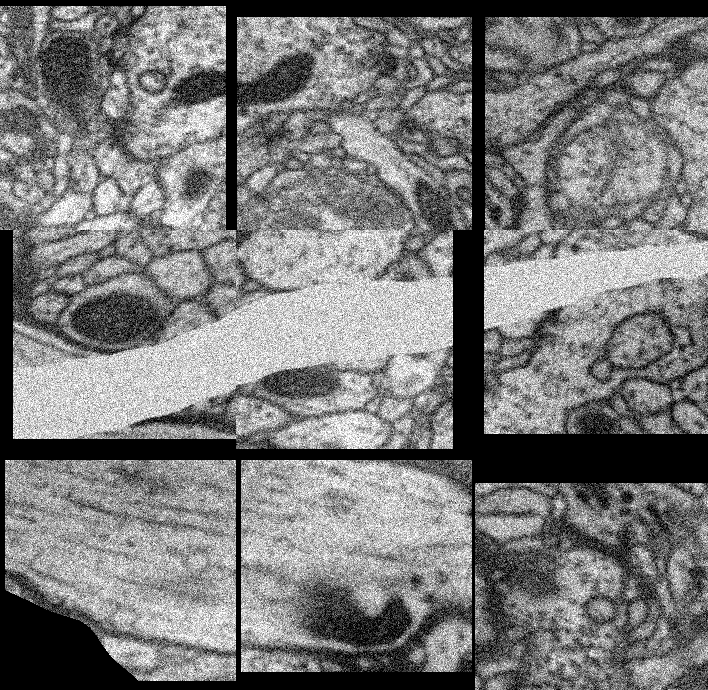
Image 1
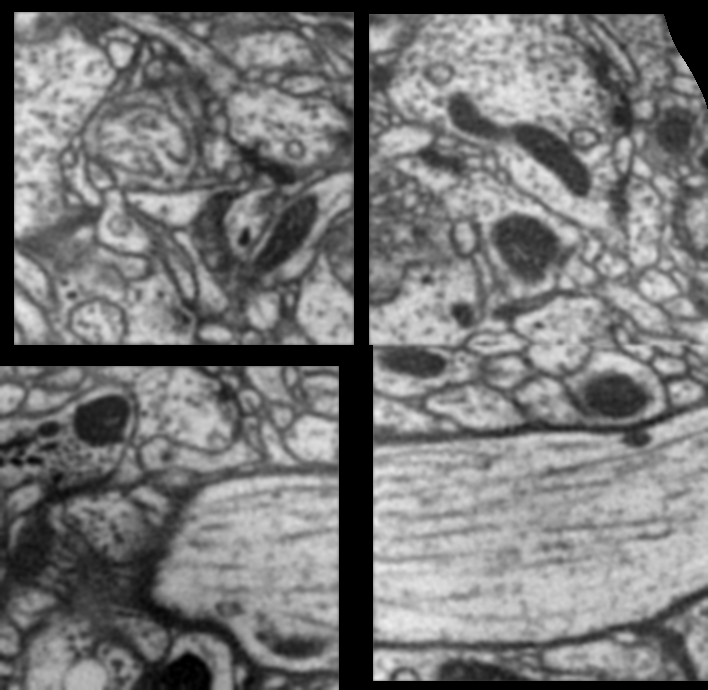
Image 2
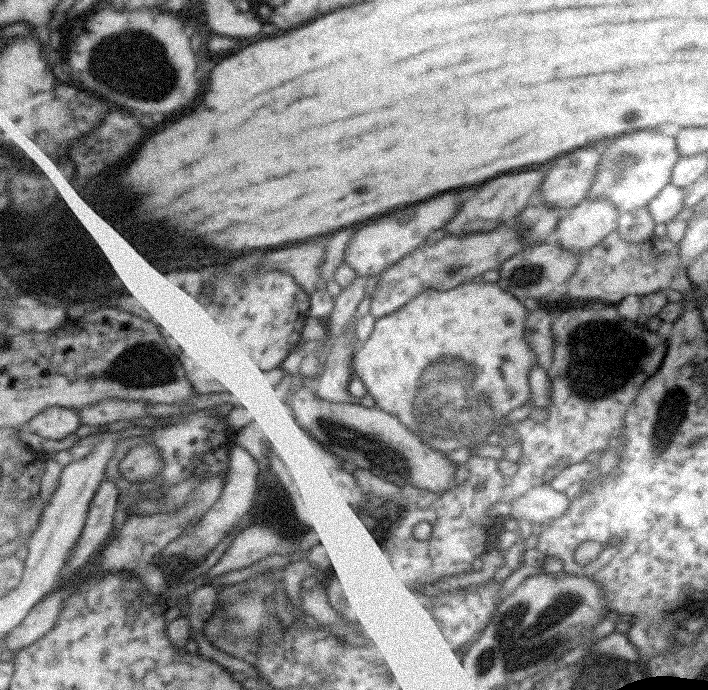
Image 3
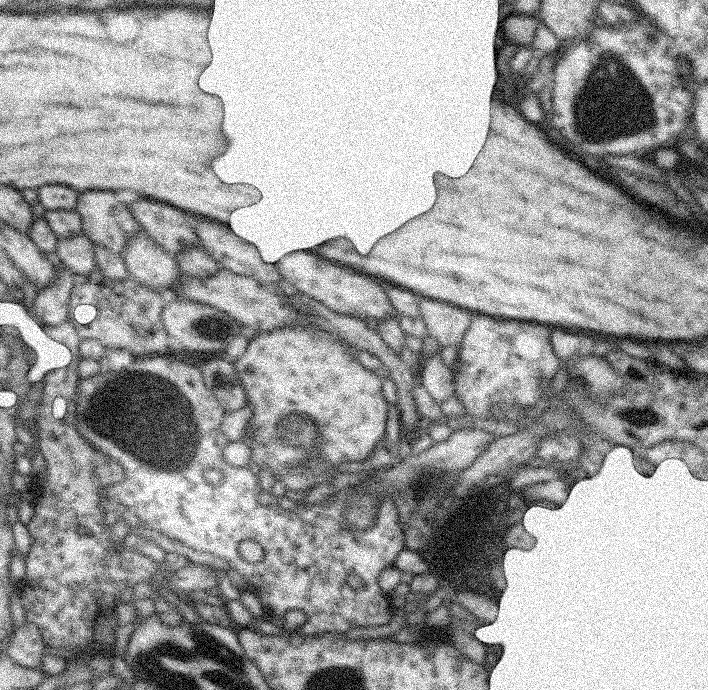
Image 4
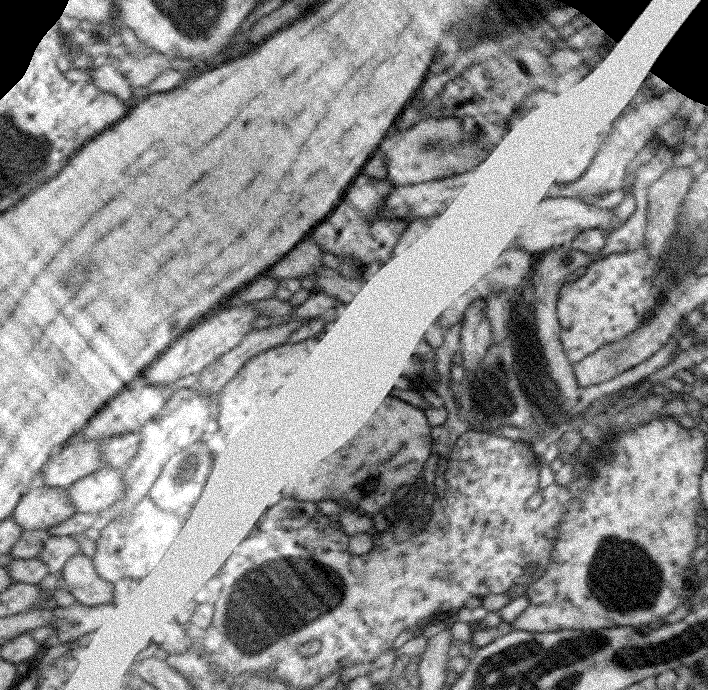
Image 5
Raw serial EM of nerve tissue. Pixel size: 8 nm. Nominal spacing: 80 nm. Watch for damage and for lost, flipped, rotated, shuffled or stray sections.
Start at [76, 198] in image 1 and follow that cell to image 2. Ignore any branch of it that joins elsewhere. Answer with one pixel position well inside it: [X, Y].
[654, 286]

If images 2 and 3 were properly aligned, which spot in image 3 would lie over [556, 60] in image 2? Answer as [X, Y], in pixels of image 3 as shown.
[704, 520]

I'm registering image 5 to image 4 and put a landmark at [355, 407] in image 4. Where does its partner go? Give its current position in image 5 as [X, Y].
[389, 428]

